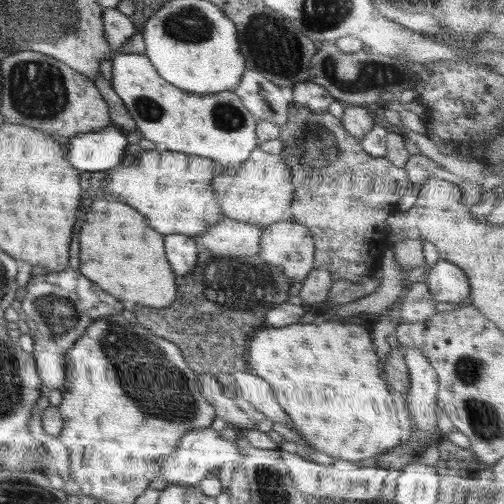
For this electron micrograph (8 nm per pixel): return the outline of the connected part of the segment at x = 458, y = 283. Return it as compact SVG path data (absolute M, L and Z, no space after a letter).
M439 259L423 277L436 302L460 304L470 299L470 284L465 272L452 262Z

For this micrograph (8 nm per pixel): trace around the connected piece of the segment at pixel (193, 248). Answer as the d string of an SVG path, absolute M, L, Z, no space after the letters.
M170 234L166 240L166 256L175 276L186 276L198 262L199 249L193 237L185 234Z

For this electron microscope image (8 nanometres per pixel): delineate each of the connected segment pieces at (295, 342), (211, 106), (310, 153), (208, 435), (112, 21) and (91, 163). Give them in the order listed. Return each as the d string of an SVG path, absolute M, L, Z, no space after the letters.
M324 322L322 326L316 324L292 324L292 326L284 326L284 328L268 328L268 330L260 330L251 338L252 342L249 344L248 358L252 372L263 378L274 388L274 394L278 398L278 404L288 413L288 417L294 423L294 429L300 435L306 438L306 442L315 450L325 452L334 459L348 460L350 462L361 461L365 458L376 456L377 454L391 452L394 446L401 444L402 431L400 431L400 424L398 417L396 417L396 409L394 409L394 401L390 398L388 392L387 381L384 381L380 374L382 369L378 365L378 356L373 342L370 342L368 330L358 326L358 324L350 324L350 322Z
M122 54L112 60L111 86L116 94L123 100L130 116L136 124L140 137L147 138L160 148L208 158L213 162L220 162L224 166L237 168L244 162L250 153L259 146L257 141L257 122L250 111L242 104L242 99L233 90L219 93L196 96L190 92L166 82L152 67L150 60L144 54Z
M291 102L290 109L288 109L287 124L284 124L283 128L280 128L279 139L282 140L282 160L290 166L292 170L292 184L296 188L294 194L294 202L290 205L288 210L288 217L291 218L295 223L301 223L302 226L307 226L311 232L314 233L313 237L317 242L317 247L314 251L314 262L313 269L323 268L325 265L330 268L329 272L332 274L332 280L349 280L352 283L361 284L361 282L366 278L367 272L374 272L377 267L379 267L383 254L386 248L391 246L391 234L390 230L386 226L386 218L388 216L397 212L398 200L404 196L409 182L406 174L406 169L404 167L397 167L392 164L390 159L384 157L374 157L370 156L361 146L361 140L349 134L345 129L343 129L342 121L339 118L334 117L328 111L323 113L316 113L310 109L300 105L298 103Z
M200 428L200 430L190 430L186 432L176 450L168 458L158 458L156 463L159 464L161 474L170 485L186 485L188 487L198 487L202 480L210 477L217 477L221 467L227 462L237 462L241 456L238 441L228 441L220 435L220 432L209 428Z
M117 8L103 10L104 39L108 41L111 51L118 51L120 46L136 35L135 24L131 17L119 12Z
M108 126L102 131L70 138L66 158L79 173L105 171L120 163L128 144L126 135Z

